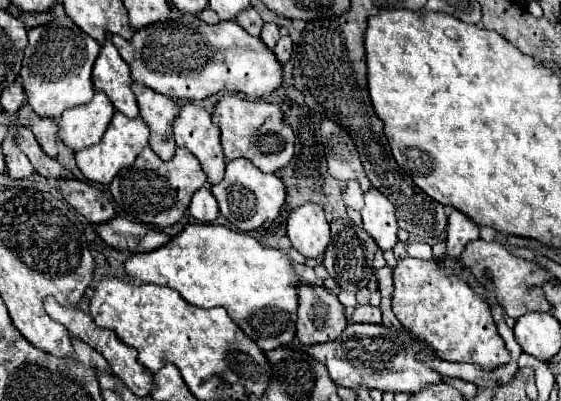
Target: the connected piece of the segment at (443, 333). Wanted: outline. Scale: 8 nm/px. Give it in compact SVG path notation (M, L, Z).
M419 258L399 260L397 266L393 268L393 286L395 286L393 302L391 302L393 314L403 324L403 328L411 332L415 338L423 340L435 352L437 358L447 360L447 362L471 362L487 372L497 370L499 366L511 360L509 350L505 348L505 342L499 336L497 326L493 322L489 304L481 300L481 296L475 294L463 278L441 274L441 270L437 270L435 260L419 260Z

